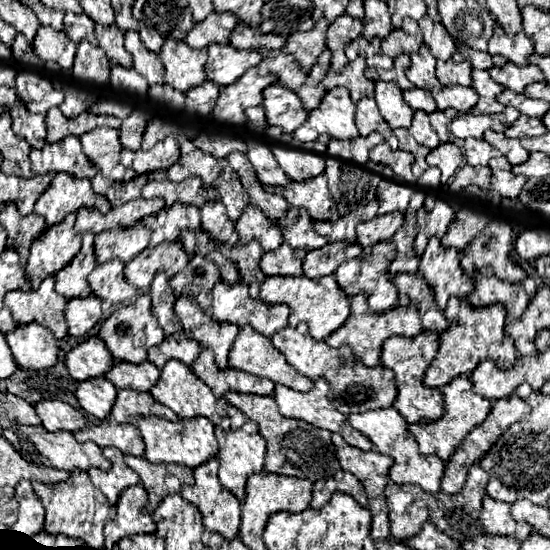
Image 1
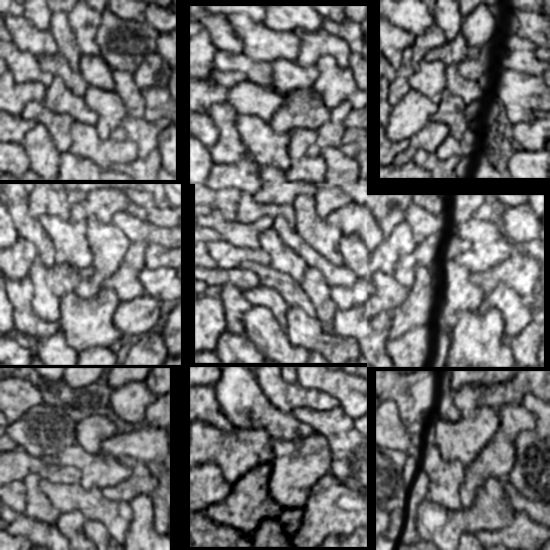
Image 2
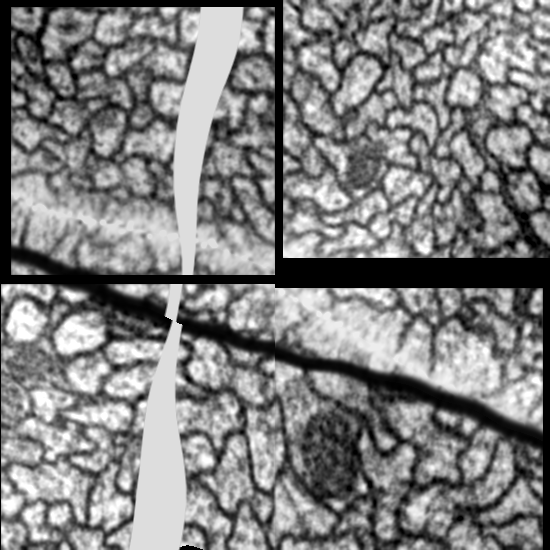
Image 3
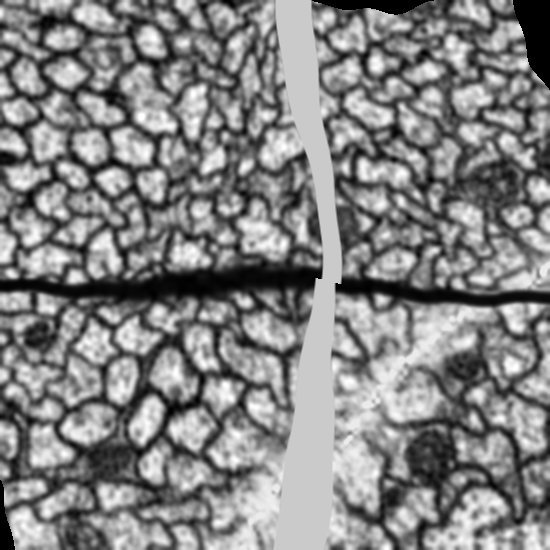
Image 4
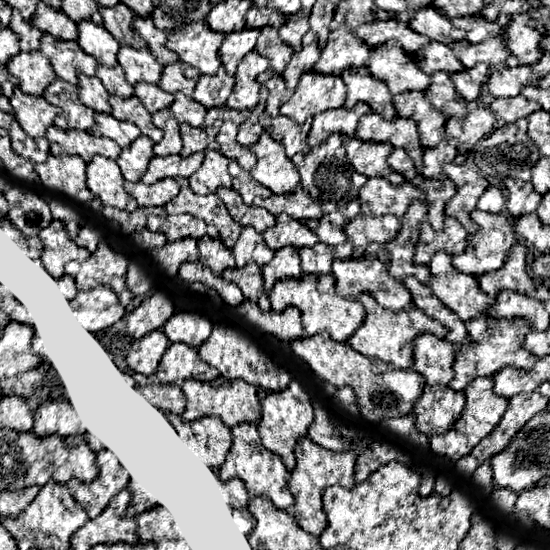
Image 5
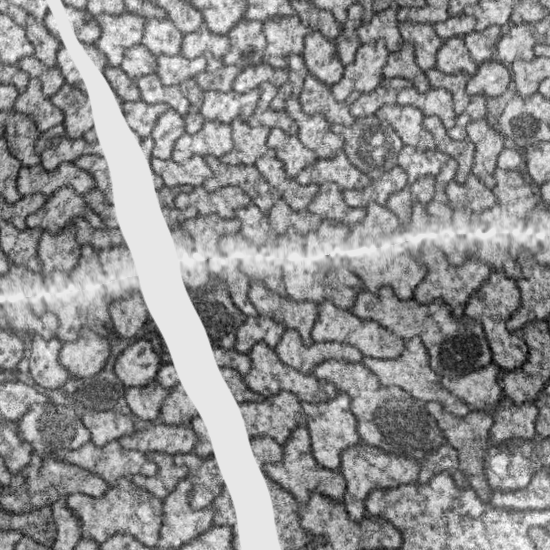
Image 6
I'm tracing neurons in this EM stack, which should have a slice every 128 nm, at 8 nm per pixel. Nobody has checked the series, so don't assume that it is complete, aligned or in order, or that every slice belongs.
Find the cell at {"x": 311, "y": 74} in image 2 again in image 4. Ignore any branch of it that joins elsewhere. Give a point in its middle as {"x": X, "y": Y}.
{"x": 181, "y": 160}

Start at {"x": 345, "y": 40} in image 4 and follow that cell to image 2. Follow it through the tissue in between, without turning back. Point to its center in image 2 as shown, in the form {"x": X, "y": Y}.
{"x": 478, "y": 27}

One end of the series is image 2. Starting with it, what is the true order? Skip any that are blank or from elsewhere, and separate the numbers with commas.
2, 3, 6, 1, 5, 4

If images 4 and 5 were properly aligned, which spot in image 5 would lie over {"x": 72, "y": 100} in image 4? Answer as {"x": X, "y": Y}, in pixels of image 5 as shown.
{"x": 138, "y": 26}

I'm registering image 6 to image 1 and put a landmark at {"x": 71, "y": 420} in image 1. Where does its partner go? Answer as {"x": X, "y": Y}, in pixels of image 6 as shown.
{"x": 122, "y": 431}

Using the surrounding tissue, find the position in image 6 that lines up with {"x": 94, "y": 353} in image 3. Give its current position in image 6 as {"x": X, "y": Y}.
{"x": 145, "y": 375}

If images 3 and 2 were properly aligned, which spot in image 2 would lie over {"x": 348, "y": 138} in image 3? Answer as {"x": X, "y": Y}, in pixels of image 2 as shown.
{"x": 397, "y": 167}

